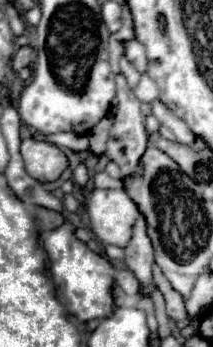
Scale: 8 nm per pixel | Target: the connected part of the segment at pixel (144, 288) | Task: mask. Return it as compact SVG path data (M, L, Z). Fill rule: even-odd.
M141 212L135 220L133 236L125 246L125 264L139 278L141 292L151 292L151 286L153 286L151 266L155 264L155 260L153 260L153 244L147 234L147 220Z

